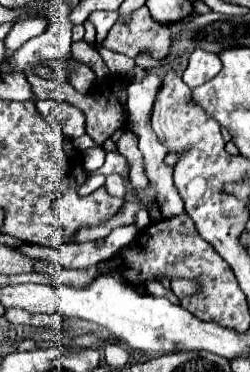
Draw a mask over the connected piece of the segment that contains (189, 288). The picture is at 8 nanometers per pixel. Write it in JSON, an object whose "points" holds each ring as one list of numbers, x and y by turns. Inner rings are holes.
{"points":[[173,278,171,280,171,290,175,296,191,296,199,290,199,284,195,284,195,280,181,280,181,278]]}

